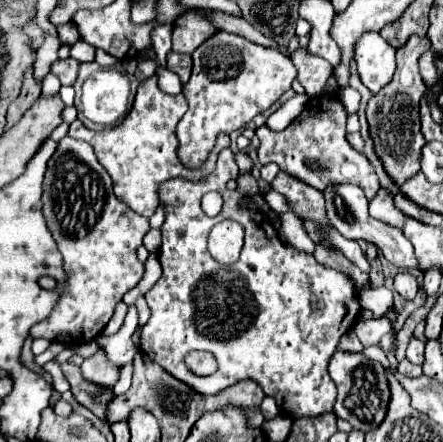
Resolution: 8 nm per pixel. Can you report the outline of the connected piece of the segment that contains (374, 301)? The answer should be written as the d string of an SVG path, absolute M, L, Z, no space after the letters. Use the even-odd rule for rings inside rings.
M386 287L374 288L363 291L358 295L358 300L363 309L373 312L373 317L379 318L394 306L394 298L391 290Z

